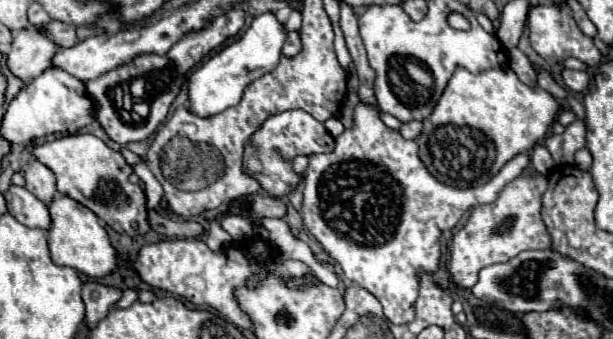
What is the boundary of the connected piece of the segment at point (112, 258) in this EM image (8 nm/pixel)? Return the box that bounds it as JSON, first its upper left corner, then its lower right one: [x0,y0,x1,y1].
[48,194,116,278]

